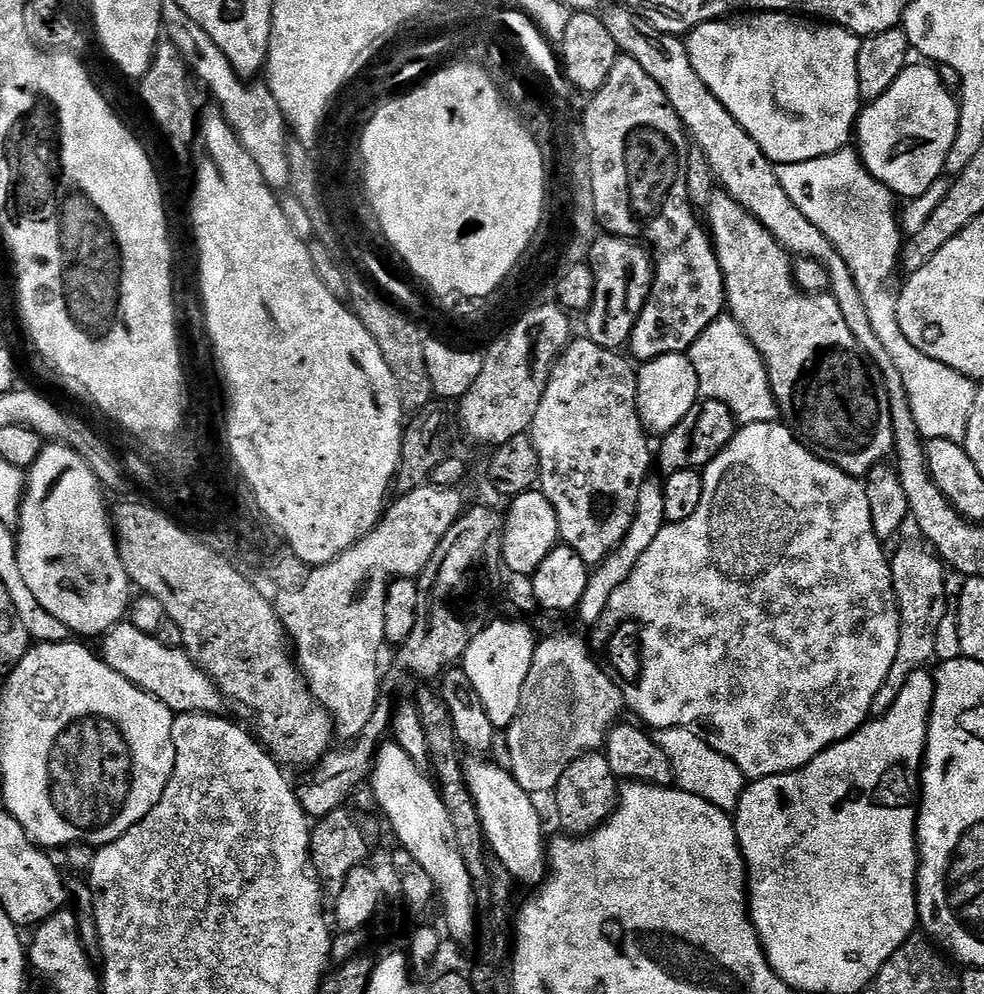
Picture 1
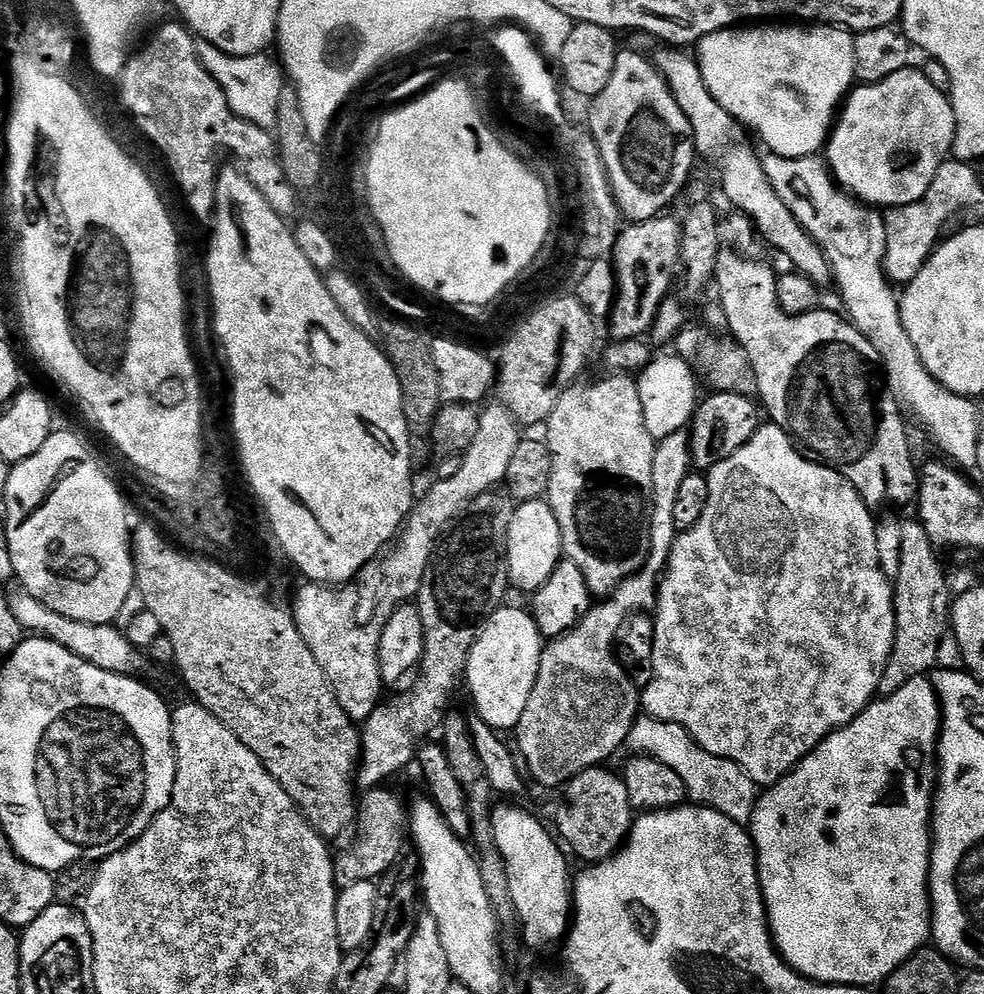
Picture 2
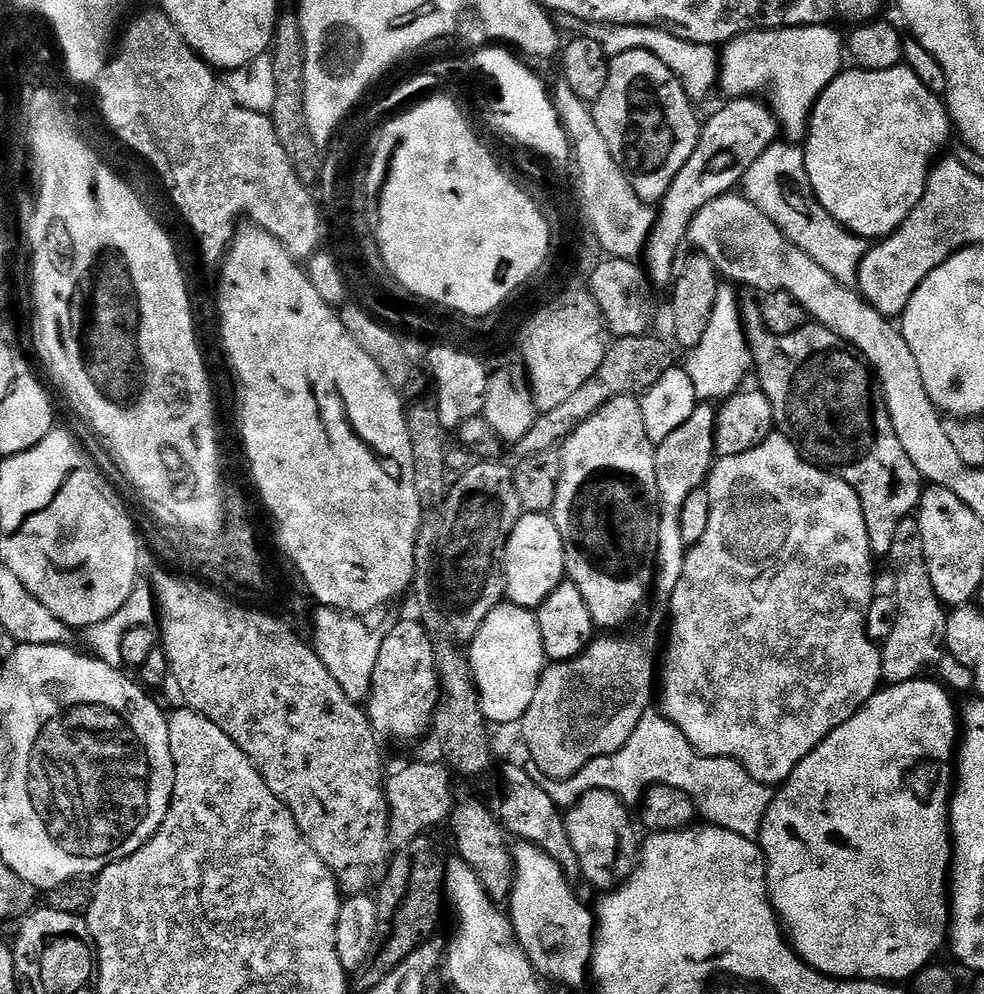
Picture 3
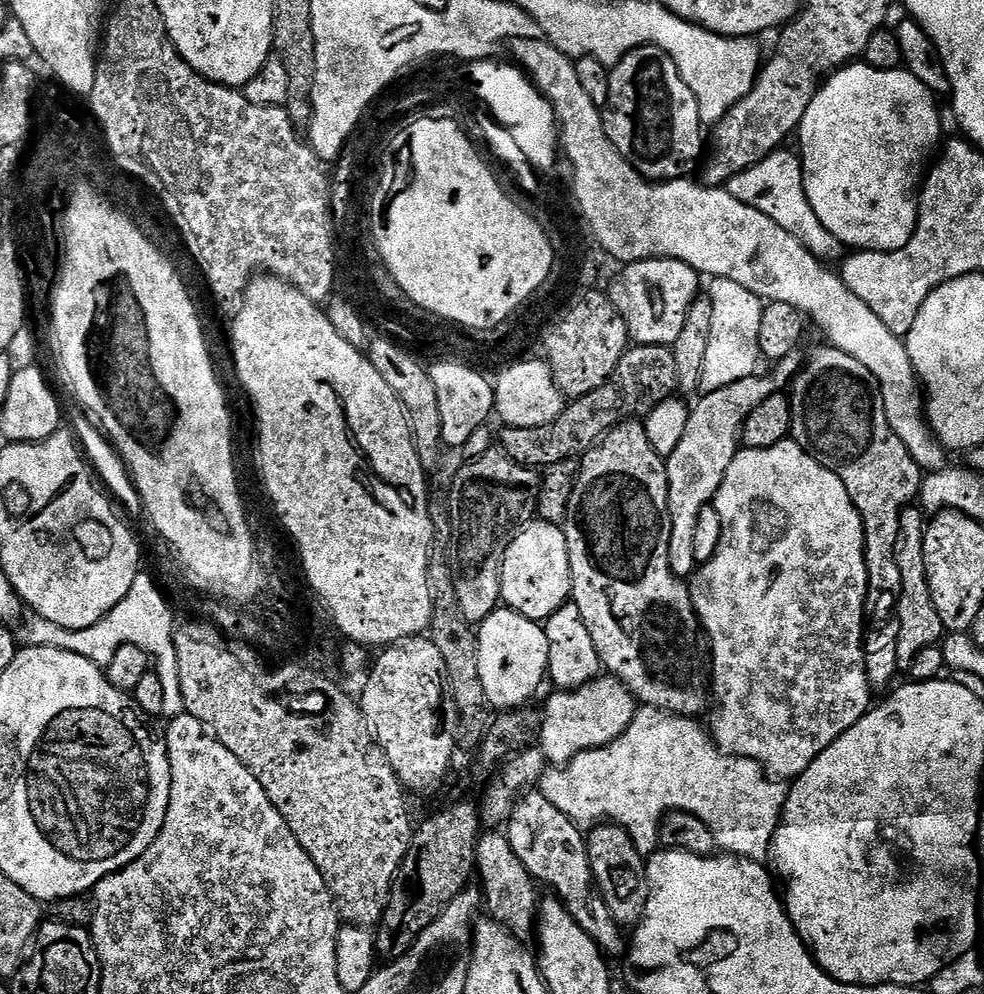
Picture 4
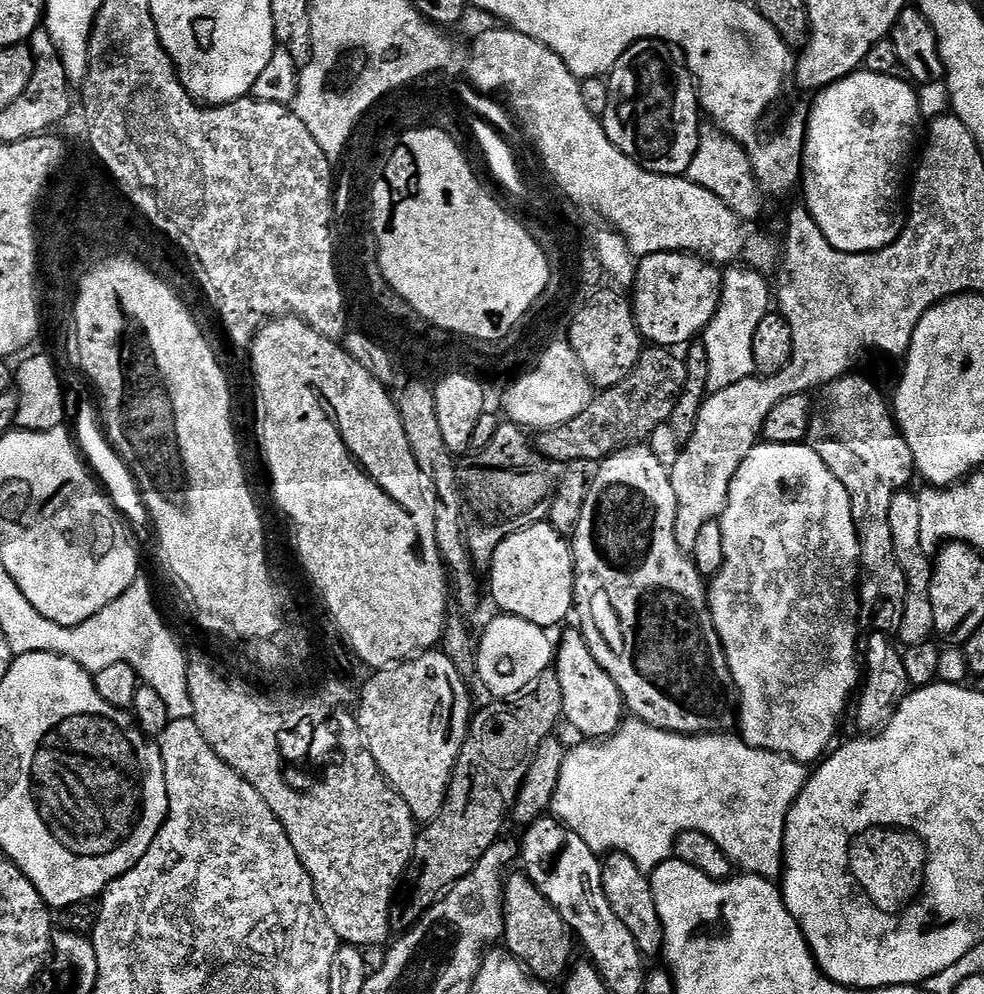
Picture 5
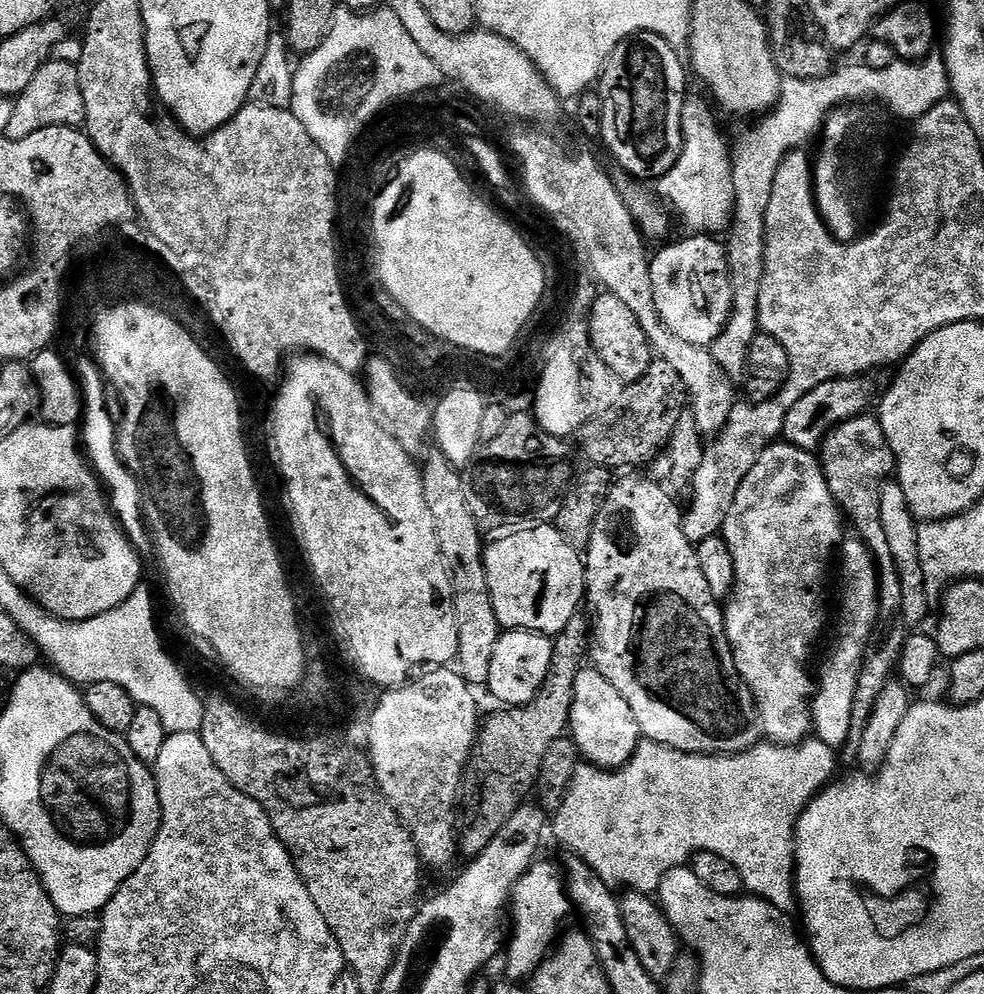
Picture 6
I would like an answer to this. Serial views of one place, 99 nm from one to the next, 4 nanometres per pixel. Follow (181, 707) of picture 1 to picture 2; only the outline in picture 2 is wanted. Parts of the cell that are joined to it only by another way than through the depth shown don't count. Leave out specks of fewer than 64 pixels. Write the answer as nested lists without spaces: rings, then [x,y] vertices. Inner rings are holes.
[[[14,588],[14,591],[9,591],[7,597],[11,613],[14,614],[14,618],[20,624],[21,629],[25,631],[30,630],[32,632],[29,633],[41,636],[43,639],[56,641],[64,649],[68,649],[71,653],[74,653],[76,657],[80,657],[83,661],[90,662],[91,665],[98,666],[99,669],[104,669],[110,673],[137,675],[143,668],[145,653],[141,649],[134,647],[130,643],[127,633],[122,631],[117,625],[75,622],[64,615],[56,614],[49,607],[46,607],[45,604],[38,602],[36,598],[21,588]]]

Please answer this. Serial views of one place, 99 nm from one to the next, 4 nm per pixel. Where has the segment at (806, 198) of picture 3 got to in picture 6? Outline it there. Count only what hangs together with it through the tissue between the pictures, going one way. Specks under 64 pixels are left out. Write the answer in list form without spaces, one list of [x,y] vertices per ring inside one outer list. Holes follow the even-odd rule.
[[[685,95],[682,102],[682,154],[672,169],[660,177],[659,195],[668,196],[667,203],[692,227],[689,229],[700,234],[724,234],[731,228],[732,215],[736,213],[732,152],[716,125],[717,113],[713,105],[707,99],[692,95]]]

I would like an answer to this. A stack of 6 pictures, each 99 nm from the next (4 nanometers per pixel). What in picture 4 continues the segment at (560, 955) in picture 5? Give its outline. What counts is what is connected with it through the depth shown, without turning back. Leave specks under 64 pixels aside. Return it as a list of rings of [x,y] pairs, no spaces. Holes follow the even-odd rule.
[[[496,830],[483,833],[476,847],[476,872],[479,885],[482,887],[482,900],[486,905],[487,915],[497,920],[503,928],[508,929],[517,940],[524,942],[533,935],[538,919],[537,881],[522,866],[522,858],[514,854],[514,846],[510,846],[507,835]]]

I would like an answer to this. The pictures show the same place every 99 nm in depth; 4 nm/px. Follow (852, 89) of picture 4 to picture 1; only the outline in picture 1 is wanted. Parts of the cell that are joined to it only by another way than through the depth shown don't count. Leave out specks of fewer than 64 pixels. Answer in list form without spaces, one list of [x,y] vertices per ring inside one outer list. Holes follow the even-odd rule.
[[[924,62],[919,63],[909,63],[902,70],[902,74],[898,74],[894,86],[890,86],[886,94],[871,101],[861,111],[854,129],[854,144],[860,159],[864,161],[865,170],[878,182],[885,184],[896,198],[926,194],[926,190],[930,190],[930,186],[945,175],[946,158],[950,154],[950,146],[954,146],[954,138],[960,125],[960,106],[953,89],[951,92],[944,85],[939,74],[935,72],[935,67]]]

